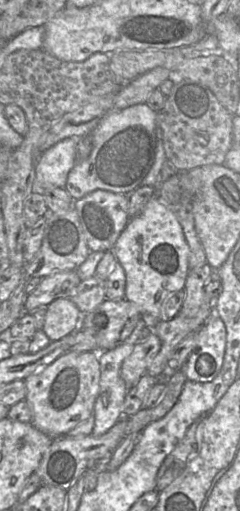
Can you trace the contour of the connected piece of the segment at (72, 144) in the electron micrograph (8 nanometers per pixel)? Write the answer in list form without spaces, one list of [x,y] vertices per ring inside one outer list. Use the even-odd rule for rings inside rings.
[[[72,136],[54,144],[42,154],[38,175],[46,179],[44,187],[64,187],[68,173],[77,162],[77,148],[83,136]]]

